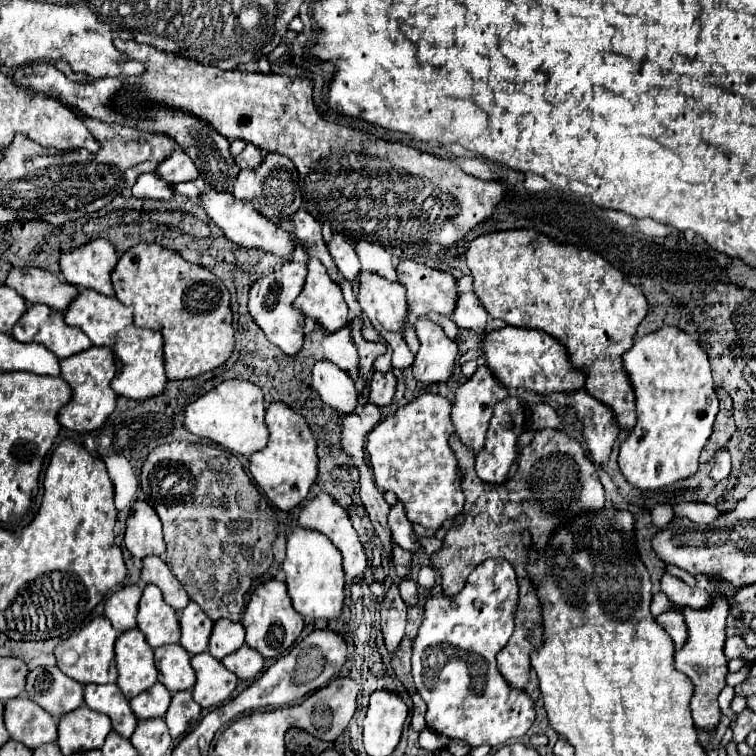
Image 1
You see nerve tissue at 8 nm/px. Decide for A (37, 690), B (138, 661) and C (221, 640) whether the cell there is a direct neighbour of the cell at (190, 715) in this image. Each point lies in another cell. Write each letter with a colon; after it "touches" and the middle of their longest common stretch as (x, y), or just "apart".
A: apart
B: apart
C: apart

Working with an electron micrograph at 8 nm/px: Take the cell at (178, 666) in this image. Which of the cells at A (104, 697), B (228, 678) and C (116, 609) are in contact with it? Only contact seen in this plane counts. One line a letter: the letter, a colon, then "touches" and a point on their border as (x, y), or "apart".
A: apart
B: touches (194, 672)
C: apart

